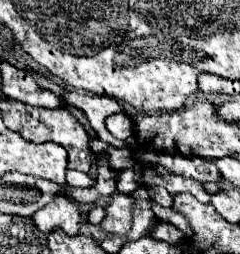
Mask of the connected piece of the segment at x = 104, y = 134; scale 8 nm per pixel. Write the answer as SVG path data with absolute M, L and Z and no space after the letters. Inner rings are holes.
M66 91L66 95L62 99L64 99L64 103L82 109L88 115L88 121L92 123L92 129L96 131L97 137L101 141L110 143L114 147L125 148L124 141L114 138L104 124L108 115L122 111L122 107L116 101L110 101L108 97L90 97L90 95L76 93L76 91Z

